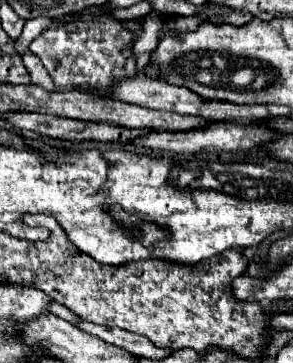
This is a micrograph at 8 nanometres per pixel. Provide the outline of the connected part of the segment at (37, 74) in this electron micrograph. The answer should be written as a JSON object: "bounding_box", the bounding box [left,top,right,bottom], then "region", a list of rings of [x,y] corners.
{"bounding_box":[22,52,54,90],"region":[[[26,52],[26,54],[22,56],[22,60],[24,60],[24,66],[26,66],[26,70],[28,70],[28,74],[30,74],[30,80],[32,80],[34,84],[38,84],[38,86],[42,86],[42,88],[46,88],[46,90],[54,90],[52,78],[48,76],[46,68],[42,66],[42,62],[40,62],[32,52]]]}

